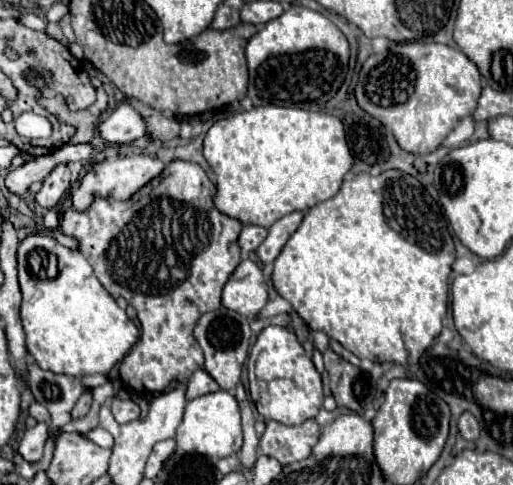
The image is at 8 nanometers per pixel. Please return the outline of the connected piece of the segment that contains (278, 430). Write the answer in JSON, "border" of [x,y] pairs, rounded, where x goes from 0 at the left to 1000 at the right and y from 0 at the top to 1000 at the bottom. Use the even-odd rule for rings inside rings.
{"border":[[[515,864],[519,882],[509,897],[509,934],[532,942],[548,955],[550,967],[563,955],[595,951],[602,942],[610,918],[622,909],[630,885],[614,864],[598,864],[587,876],[563,880],[532,864]]]}

